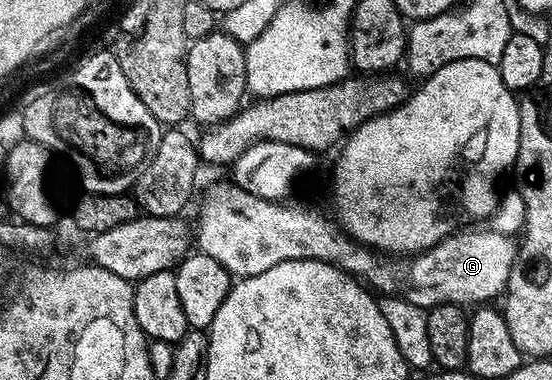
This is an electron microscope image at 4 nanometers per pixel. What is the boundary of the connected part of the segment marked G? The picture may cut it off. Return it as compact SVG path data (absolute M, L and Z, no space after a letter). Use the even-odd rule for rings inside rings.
M490 228L475 229L459 230L412 259L409 286L403 291L408 301L424 310L438 304L479 306L495 297L498 299L506 291L510 270L517 259L518 243L513 236Z

